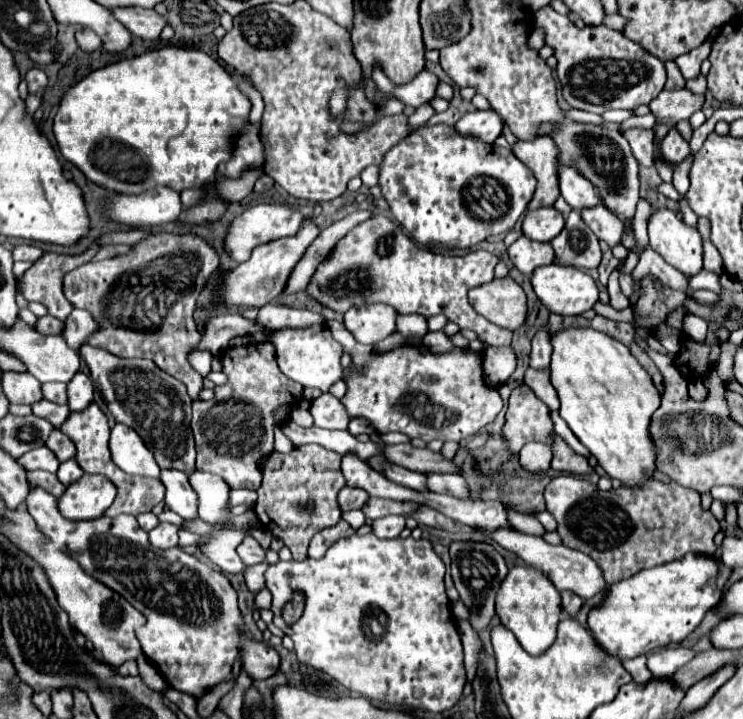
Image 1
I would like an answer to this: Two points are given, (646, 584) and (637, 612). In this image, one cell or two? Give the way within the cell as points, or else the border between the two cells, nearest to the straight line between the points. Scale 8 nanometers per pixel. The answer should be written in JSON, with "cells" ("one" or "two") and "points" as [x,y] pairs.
{"cells":"one","points":[[646,601]]}

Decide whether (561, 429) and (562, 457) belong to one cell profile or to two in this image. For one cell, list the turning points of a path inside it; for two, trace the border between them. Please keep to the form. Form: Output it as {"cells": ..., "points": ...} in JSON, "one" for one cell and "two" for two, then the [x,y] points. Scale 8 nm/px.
{"cells":"two","points":[[555,435],[560,436],[577,454],[585,456],[585,458],[589,459]]}

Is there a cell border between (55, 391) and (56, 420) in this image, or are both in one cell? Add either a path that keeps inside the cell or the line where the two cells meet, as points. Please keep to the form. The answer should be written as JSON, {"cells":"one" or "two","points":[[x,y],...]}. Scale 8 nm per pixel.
{"cells":"two","points":[[42,399],[54,402],[55,404],[68,405]]}

